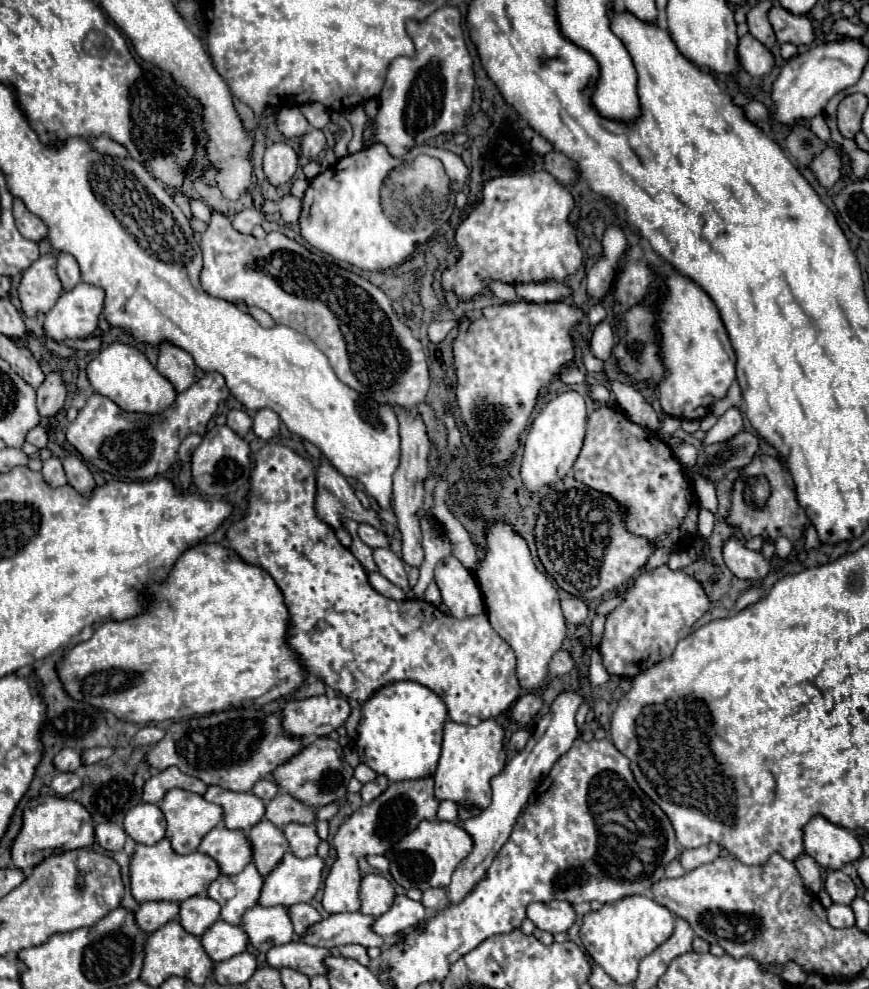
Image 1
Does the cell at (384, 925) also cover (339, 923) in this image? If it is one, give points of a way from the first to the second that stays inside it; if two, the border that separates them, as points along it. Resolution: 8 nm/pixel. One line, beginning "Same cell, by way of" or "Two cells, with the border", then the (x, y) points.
Two cells, with the border (374, 917), (374, 922), (371, 926), (371, 930), (375, 932), (375, 934), (378, 934), (379, 936), (381, 936), (381, 938), (383, 938), (385, 946)

